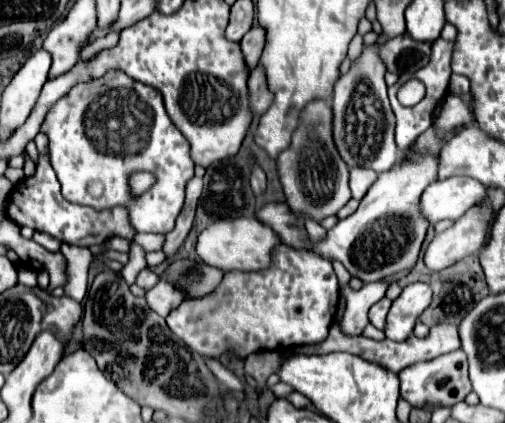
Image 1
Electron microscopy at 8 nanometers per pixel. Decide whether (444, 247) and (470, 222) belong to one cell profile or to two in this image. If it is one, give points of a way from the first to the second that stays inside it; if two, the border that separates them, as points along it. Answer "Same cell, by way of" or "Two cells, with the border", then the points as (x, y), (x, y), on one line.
Same cell, by way of (457, 232)

